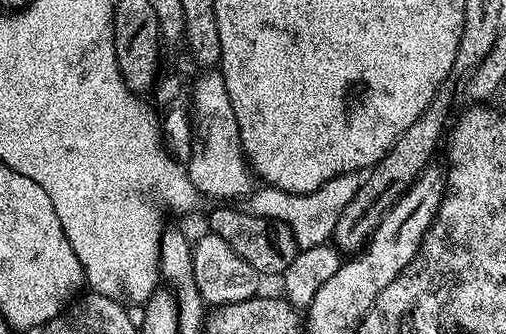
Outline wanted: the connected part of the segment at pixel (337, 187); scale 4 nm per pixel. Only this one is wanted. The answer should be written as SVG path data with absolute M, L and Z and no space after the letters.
M348 173L328 179L311 193L289 193L283 189L263 184L262 189L258 191L256 189L241 198L240 208L248 215L256 215L260 219L278 221L286 225L288 231L292 231L299 249L311 249L327 244L333 238L336 223L340 223L344 215L344 207L348 207L348 203L356 199L359 184L359 178Z

